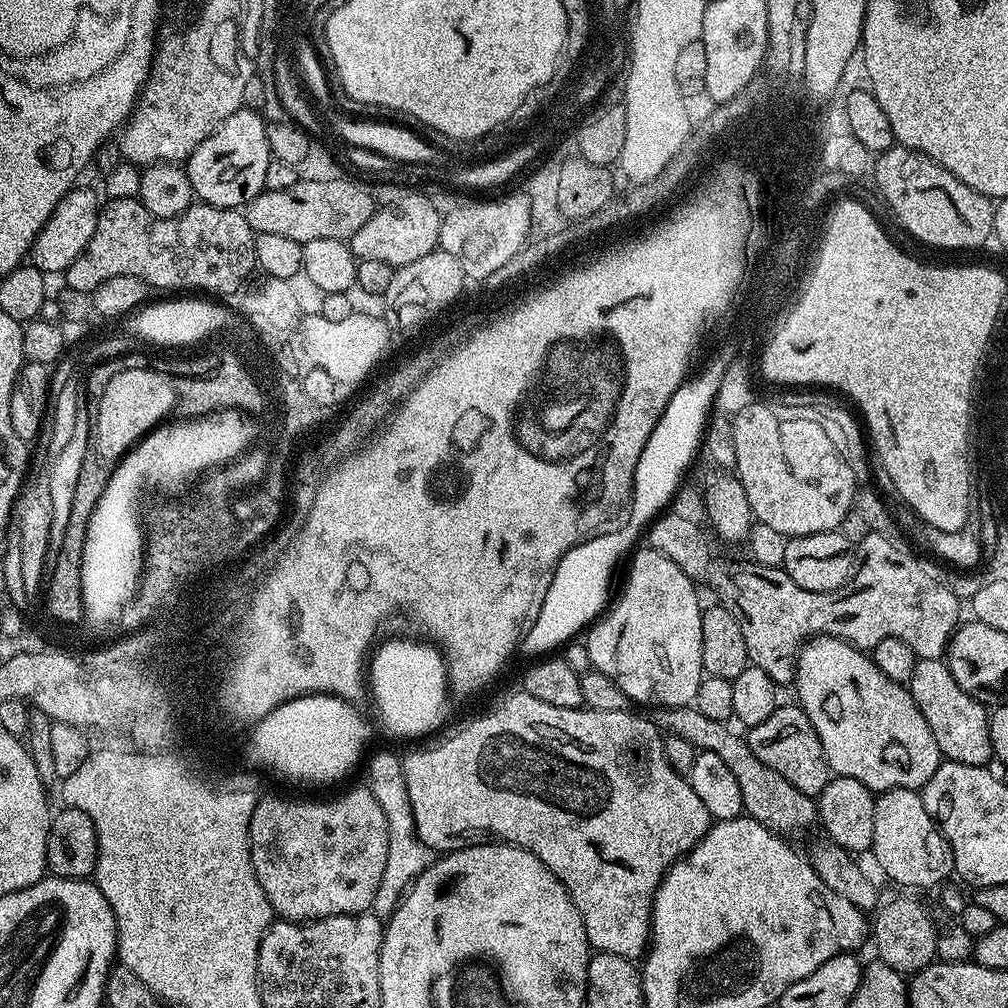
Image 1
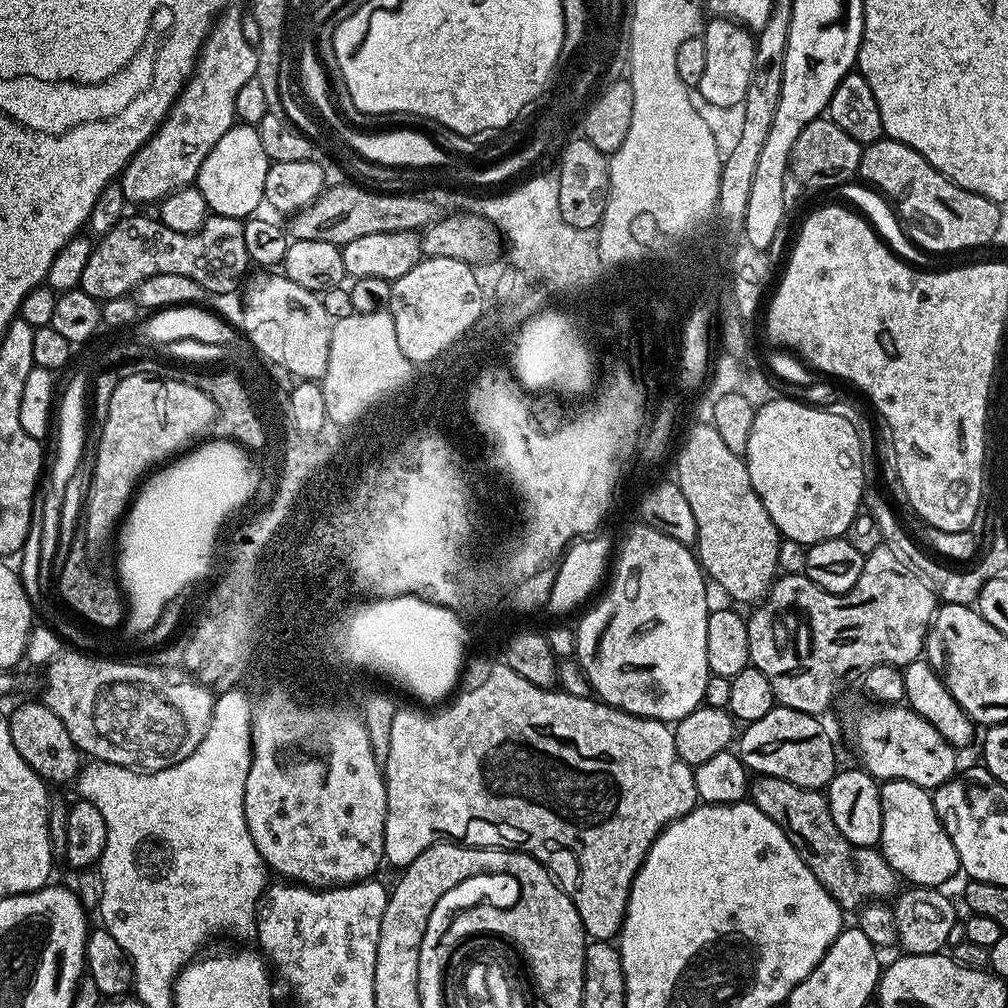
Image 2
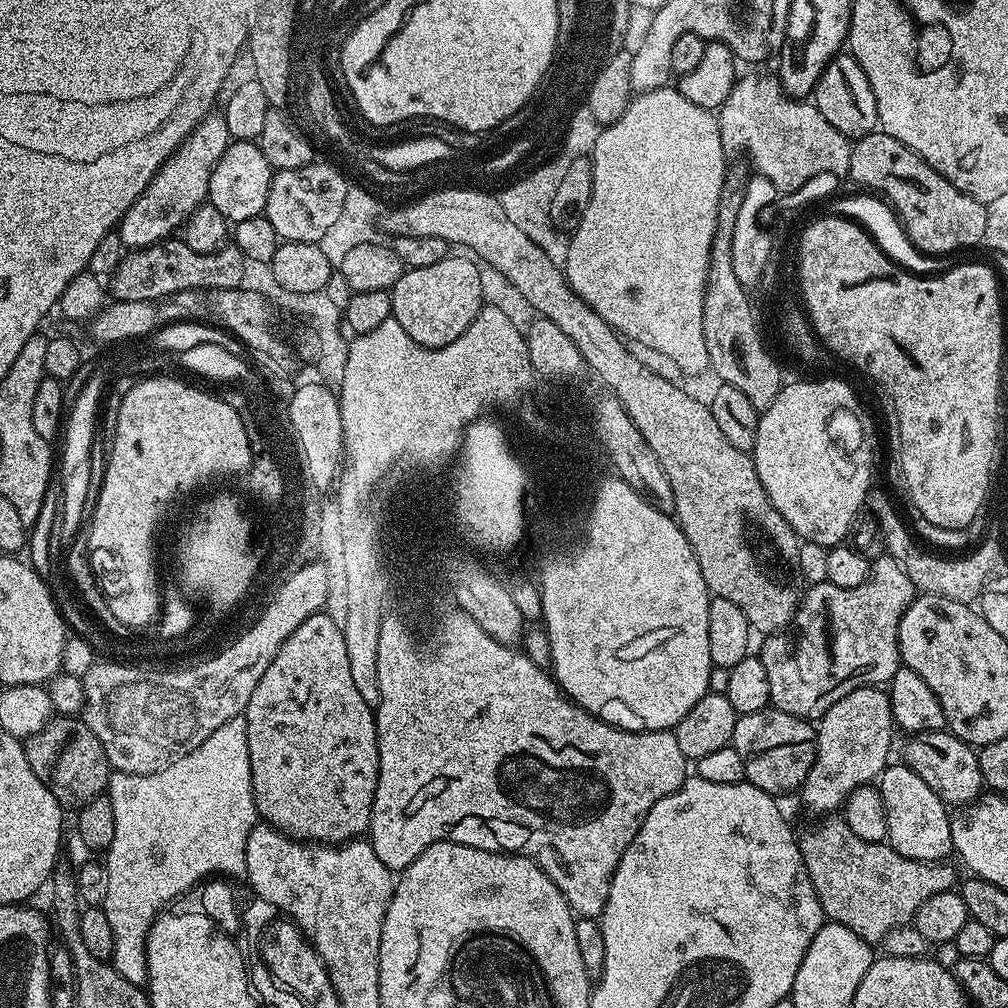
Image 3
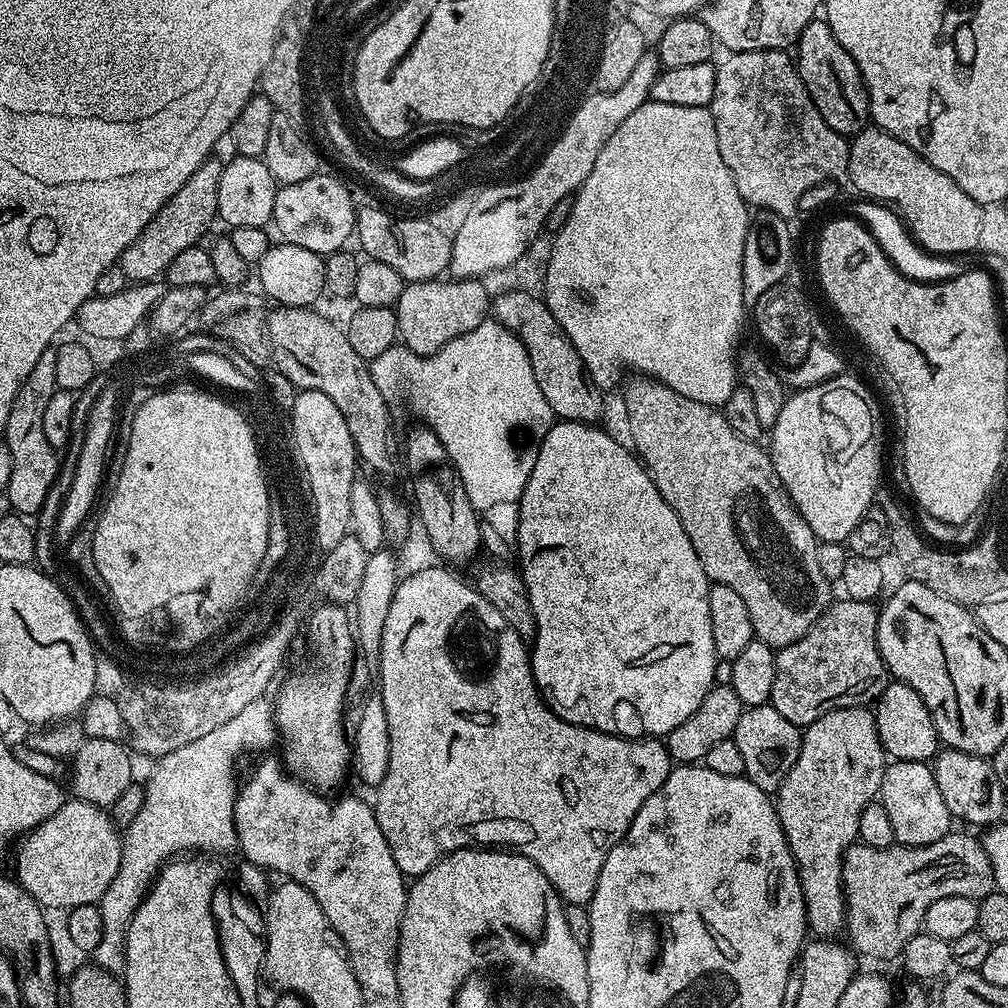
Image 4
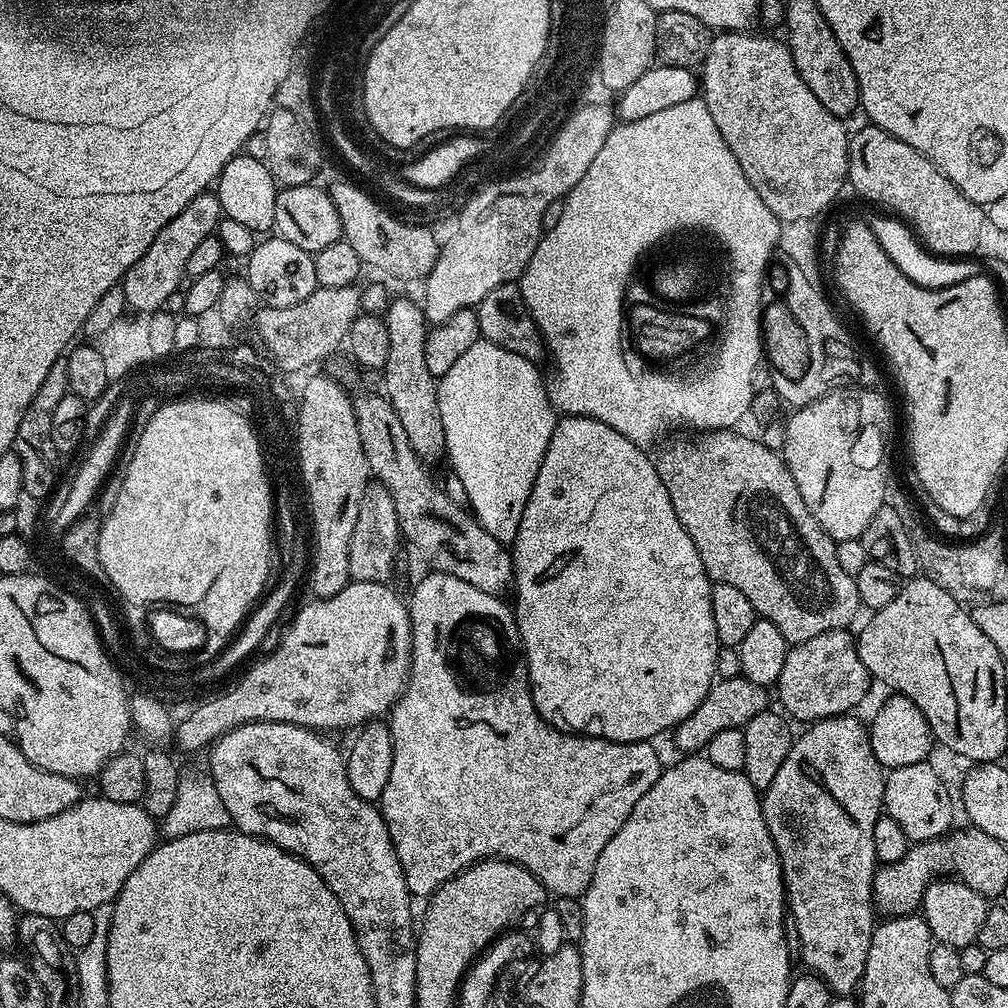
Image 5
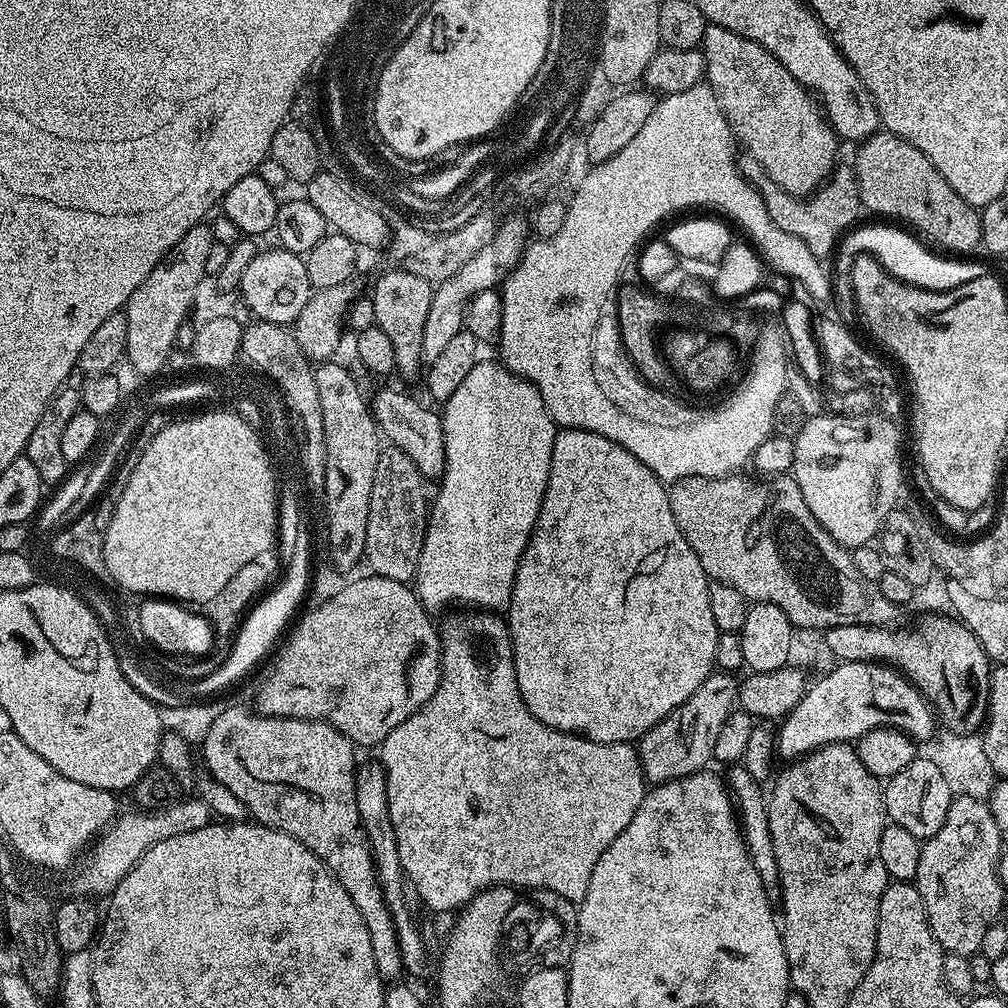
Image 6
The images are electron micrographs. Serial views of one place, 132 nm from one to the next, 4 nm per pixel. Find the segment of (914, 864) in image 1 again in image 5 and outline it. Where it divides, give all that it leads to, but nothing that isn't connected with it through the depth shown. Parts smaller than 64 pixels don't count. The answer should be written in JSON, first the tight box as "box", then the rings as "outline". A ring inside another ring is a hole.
{"box":[883,762,954,842],"outline":[[[925,762],[923,764],[915,764],[914,766],[898,766],[897,768],[891,769],[885,775],[884,778],[884,806],[883,811],[889,816],[890,818],[894,818],[894,822],[898,822],[898,826],[902,826],[902,830],[908,835],[909,841],[912,842],[919,842],[921,840],[939,840],[941,837],[945,835],[953,827],[952,824],[952,800],[954,804],[954,796],[948,793],[948,788],[944,785],[944,780],[942,777],[939,776],[938,773],[935,772],[934,769],[931,768],[931,763]]]}

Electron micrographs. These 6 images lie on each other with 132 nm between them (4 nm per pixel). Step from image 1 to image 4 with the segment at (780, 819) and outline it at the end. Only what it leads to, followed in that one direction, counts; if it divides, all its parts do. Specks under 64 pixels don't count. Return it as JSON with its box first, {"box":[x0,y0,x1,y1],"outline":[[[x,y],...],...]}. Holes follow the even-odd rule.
{"box":[842,830,996,959],"outline":[[[949,830],[938,842],[926,846],[895,843],[888,848],[875,848],[857,842],[848,847],[842,866],[844,922],[847,943],[861,957],[897,959],[906,942],[922,931],[926,910],[938,898],[957,896],[979,902],[996,891],[994,866],[990,866],[983,843],[956,831]]]}

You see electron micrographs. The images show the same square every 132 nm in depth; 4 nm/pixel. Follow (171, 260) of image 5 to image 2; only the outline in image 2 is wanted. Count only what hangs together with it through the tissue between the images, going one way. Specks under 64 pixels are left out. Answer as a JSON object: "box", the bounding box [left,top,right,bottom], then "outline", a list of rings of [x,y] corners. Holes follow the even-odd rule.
{"box":[118,8,256,205],"outline":[[[225,8],[212,25],[208,39],[200,47],[192,77],[172,104],[167,118],[120,173],[118,182],[129,205],[155,205],[179,188],[195,185],[198,170],[202,162],[206,162],[206,154],[214,150],[218,138],[222,138],[237,119],[235,98],[246,82],[256,78],[256,50],[244,41],[244,28],[234,8]]]}

